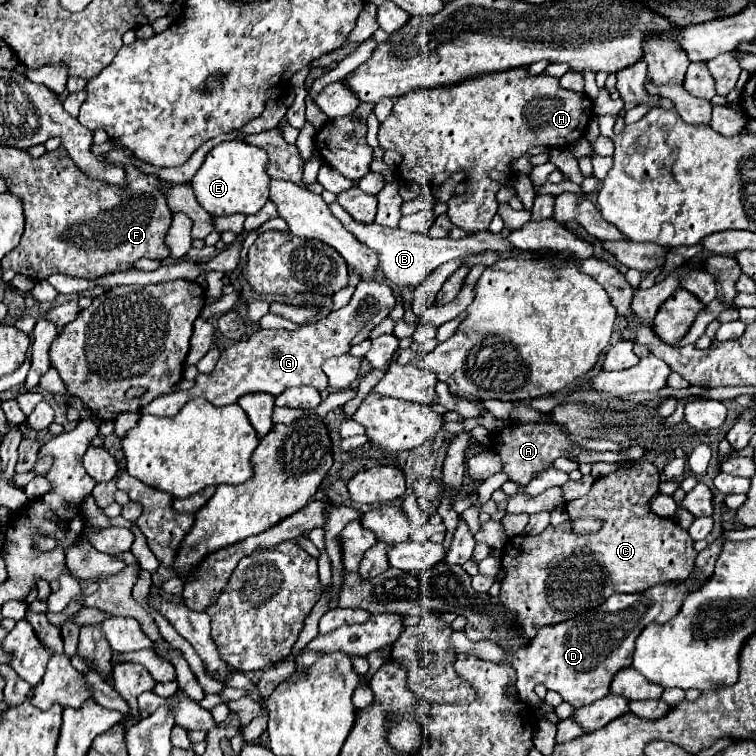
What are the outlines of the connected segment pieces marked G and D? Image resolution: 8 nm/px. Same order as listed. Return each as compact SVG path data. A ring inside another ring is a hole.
M359 282L349 304L331 312L319 322L305 324L295 332L289 330L259 330L249 340L239 340L221 352L217 368L211 374L199 374L195 386L187 392L179 390L167 396L155 398L147 404L141 414L153 416L175 416L185 402L193 396L207 398L215 406L235 404L239 396L247 392L267 392L279 396L279 392L291 386L313 386L319 392L327 388L327 376L321 370L323 362L331 356L347 354L353 344L359 344L369 338L371 328L387 318L387 312L395 306L393 290L383 282Z
M685 580L675 586L653 586L639 594L613 594L595 610L583 612L561 624L539 628L537 636L517 652L507 652L493 640L471 642L467 640L465 632L453 632L451 640L457 652L473 654L493 664L513 666L517 674L516 688L520 700L530 707L536 710L540 708L541 699L534 688L537 684L543 684L547 690L561 694L561 698L573 708L581 708L609 694L613 676L619 670L631 666L633 646L643 628L651 622L669 622L679 612L683 600L693 592L691 586L691 580Z

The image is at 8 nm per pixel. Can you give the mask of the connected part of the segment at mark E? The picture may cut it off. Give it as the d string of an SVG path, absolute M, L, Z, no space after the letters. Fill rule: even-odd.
M241 140L221 142L207 156L191 180L197 202L213 216L255 214L269 200L269 176L265 172L267 154L261 148L251 148Z

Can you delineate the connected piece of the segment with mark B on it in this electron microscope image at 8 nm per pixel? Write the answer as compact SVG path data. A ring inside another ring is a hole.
M337 202L329 204L329 210L333 212L333 216L359 242L363 242L365 246L369 246L371 250L377 252L377 256L379 256L379 270L383 272L385 280L393 282L399 288L417 288L431 270L435 270L437 266L449 262L453 258L481 254L481 252L497 252L497 254L503 254L503 252L509 252L509 250L515 248L505 236L493 234L489 230L477 232L477 234L471 234L471 236L465 236L465 238L459 238L459 240L451 240L451 238L439 240L439 238L431 238L429 234L411 234L411 232L403 232L399 228L395 228L395 230L393 228L383 228L379 224L359 224L355 220L351 220L347 216L347 212L343 212L343 208L339 208Z

